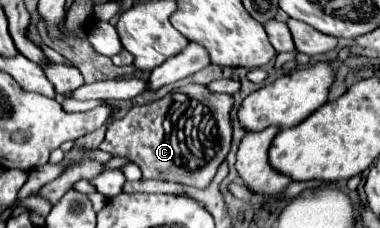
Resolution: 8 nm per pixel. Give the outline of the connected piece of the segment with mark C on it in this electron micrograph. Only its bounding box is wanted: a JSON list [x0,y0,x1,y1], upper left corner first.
[99,82,233,188]

